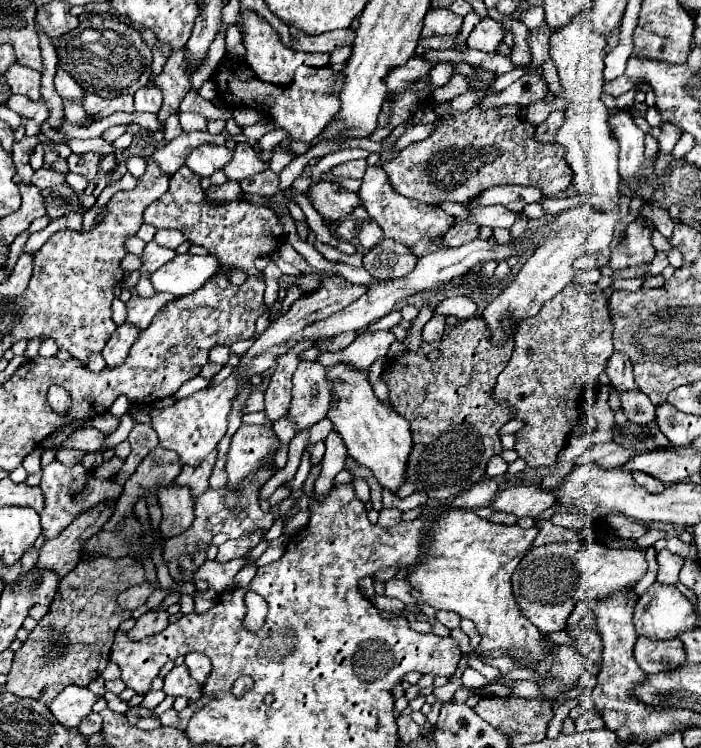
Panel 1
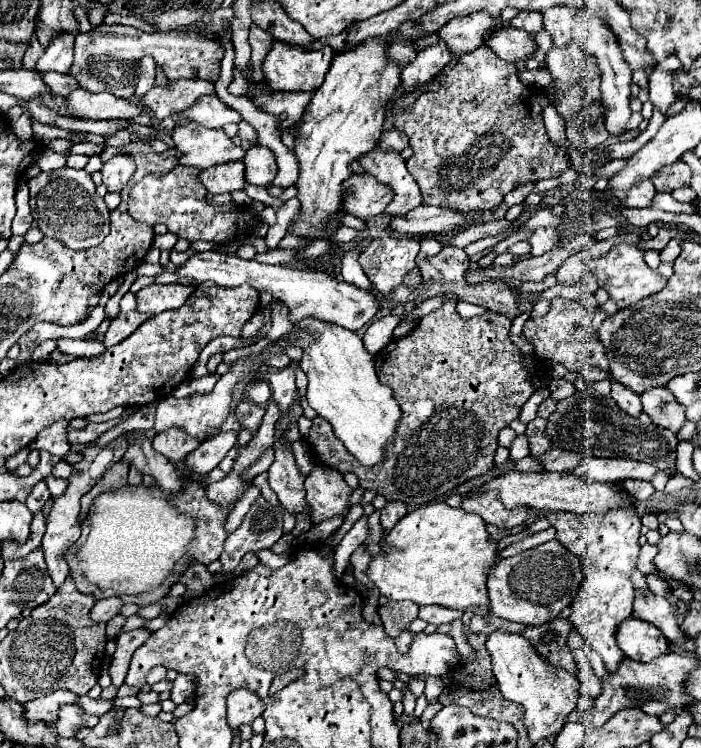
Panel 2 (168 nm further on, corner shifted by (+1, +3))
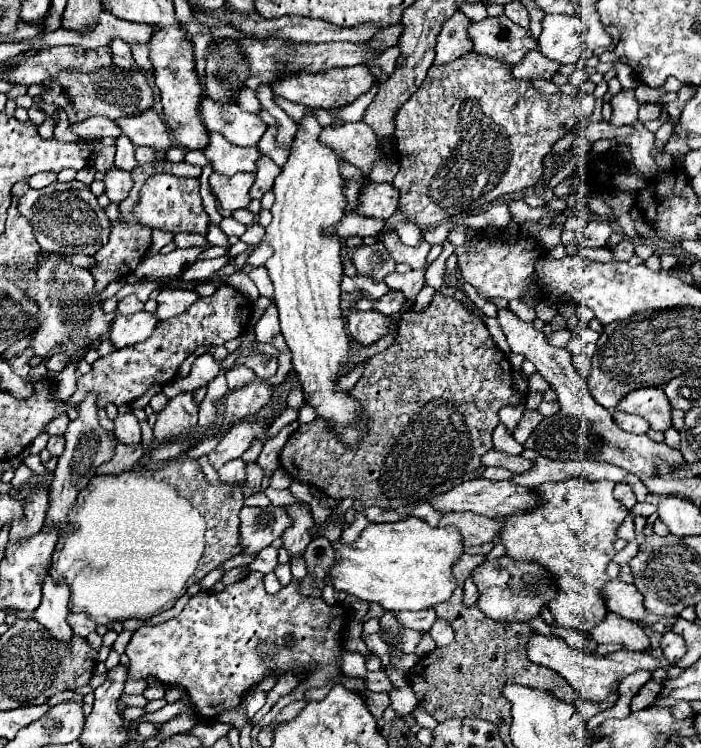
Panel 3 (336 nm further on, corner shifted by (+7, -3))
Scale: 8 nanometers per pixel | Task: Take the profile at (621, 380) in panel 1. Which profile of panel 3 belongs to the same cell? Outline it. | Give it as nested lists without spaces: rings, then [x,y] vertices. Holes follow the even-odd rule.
[[[613,411],[613,419],[615,423],[627,431],[627,433],[637,433],[637,435],[643,435],[649,431],[649,423],[637,415],[629,415],[629,413],[621,413],[621,411]]]

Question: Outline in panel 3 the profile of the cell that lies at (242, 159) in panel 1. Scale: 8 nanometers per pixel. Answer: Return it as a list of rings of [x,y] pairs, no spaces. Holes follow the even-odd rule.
[[[263,155],[263,157],[257,161],[255,183],[253,183],[251,191],[249,191],[251,197],[253,197],[253,199],[261,199],[267,191],[271,191],[277,173],[281,173],[281,167],[277,167],[267,155]]]

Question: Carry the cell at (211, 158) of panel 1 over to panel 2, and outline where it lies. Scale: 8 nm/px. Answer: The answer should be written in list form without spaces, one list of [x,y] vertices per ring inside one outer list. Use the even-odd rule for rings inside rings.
[[[241,161],[235,163],[221,163],[219,167],[207,167],[201,169],[199,181],[203,181],[203,187],[207,187],[209,193],[231,193],[245,187],[243,179],[245,165]]]

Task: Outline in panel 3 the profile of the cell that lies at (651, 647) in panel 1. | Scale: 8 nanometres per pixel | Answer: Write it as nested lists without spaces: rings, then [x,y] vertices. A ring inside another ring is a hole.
[[[607,613],[605,621],[597,623],[589,631],[589,639],[595,641],[597,645],[601,643],[619,643],[629,651],[645,651],[651,641],[647,633],[633,621],[625,617],[617,617],[617,613]]]

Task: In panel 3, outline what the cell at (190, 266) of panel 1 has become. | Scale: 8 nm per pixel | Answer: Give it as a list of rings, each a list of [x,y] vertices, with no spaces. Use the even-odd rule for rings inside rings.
[[[351,309],[347,329],[349,329],[353,341],[363,347],[371,347],[385,335],[395,335],[395,331],[391,327],[391,317],[381,315],[373,309],[365,311],[365,313]]]

